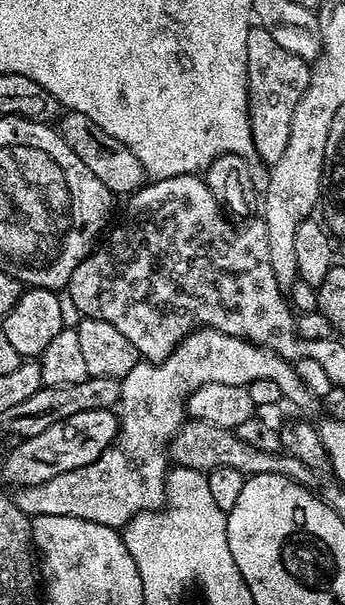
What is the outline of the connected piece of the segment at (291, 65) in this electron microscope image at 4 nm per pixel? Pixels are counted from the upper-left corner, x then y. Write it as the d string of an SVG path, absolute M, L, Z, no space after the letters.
M253 25L247 33L247 73L253 150L256 158L261 158L265 165L272 165L279 161L279 157L283 157L283 149L287 149L291 117L295 113L295 105L299 105L303 93L309 87L311 67L295 53L287 53L287 49L275 41L268 26Z

